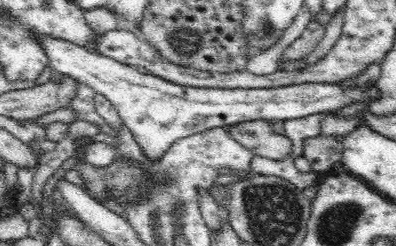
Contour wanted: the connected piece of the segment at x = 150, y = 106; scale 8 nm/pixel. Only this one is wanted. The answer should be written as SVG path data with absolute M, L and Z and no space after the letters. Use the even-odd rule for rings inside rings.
M48 38L43 41L43 45L45 45L45 51L47 51L54 71L73 78L79 84L90 87L96 95L99 94L112 103L116 112L120 114L120 118L126 125L127 130L132 133L132 136L140 145L144 156L148 158L148 161L152 162L152 166L157 167L160 167L163 157L172 147L182 139L192 137L192 135L200 135L200 133L206 133L206 131L212 131L212 129L224 129L242 122L266 120L273 123L278 119L295 120L310 115L336 112L349 104L369 101L371 98L373 101L379 99L379 91L374 89L372 91L361 91L358 87L344 89L344 87L341 87L342 83L302 83L282 87L282 89L197 89L196 87L179 87L160 77L144 75L134 67L124 65L110 57L105 57L98 54L98 52L90 51L66 40Z

